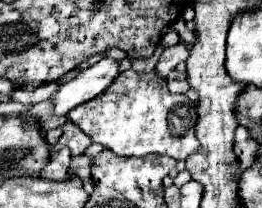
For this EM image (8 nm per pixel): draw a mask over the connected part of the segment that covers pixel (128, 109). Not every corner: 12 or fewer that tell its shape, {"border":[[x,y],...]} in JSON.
{"border":[[132,60],[114,84],[70,110],[118,156],[186,160],[200,146],[196,106]]}

